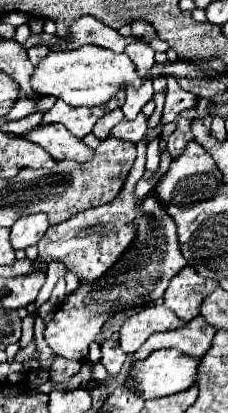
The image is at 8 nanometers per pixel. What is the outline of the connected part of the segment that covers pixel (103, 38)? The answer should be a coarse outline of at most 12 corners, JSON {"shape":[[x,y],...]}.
{"shape":[[82,17],[58,47],[76,49],[98,45],[114,53],[138,39],[122,37],[116,29],[98,19]]}

